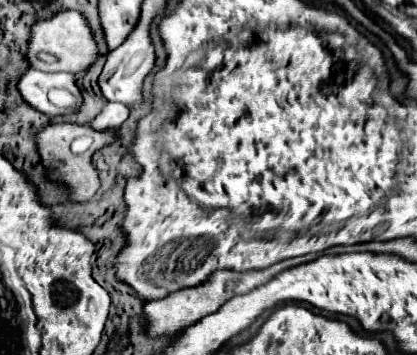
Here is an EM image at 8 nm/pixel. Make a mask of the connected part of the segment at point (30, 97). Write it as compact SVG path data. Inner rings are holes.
M26 69L18 81L18 91L24 99L24 103L28 103L30 107L38 109L40 113L46 113L46 115L64 115L64 113L70 113L72 109L60 109L56 105L52 105L48 101L48 91L50 89L68 89L74 97L80 99L80 89L76 87L74 83L74 77L72 73L44 73L44 71L38 71L38 69Z

